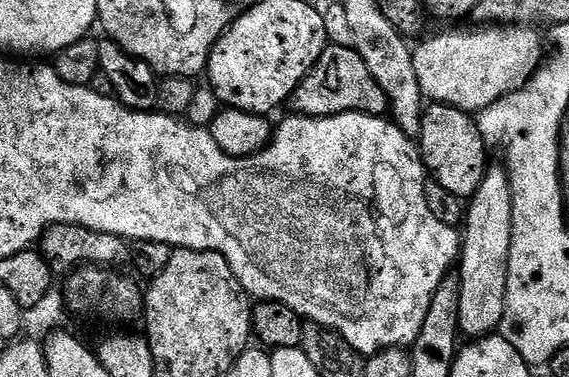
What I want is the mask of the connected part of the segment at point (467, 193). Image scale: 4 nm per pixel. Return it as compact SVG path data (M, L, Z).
M432 104L425 107L420 120L418 137L420 159L424 161L427 175L438 182L450 194L470 198L482 186L482 178L488 175L489 149L483 142L475 119L469 113L458 110L449 104Z

